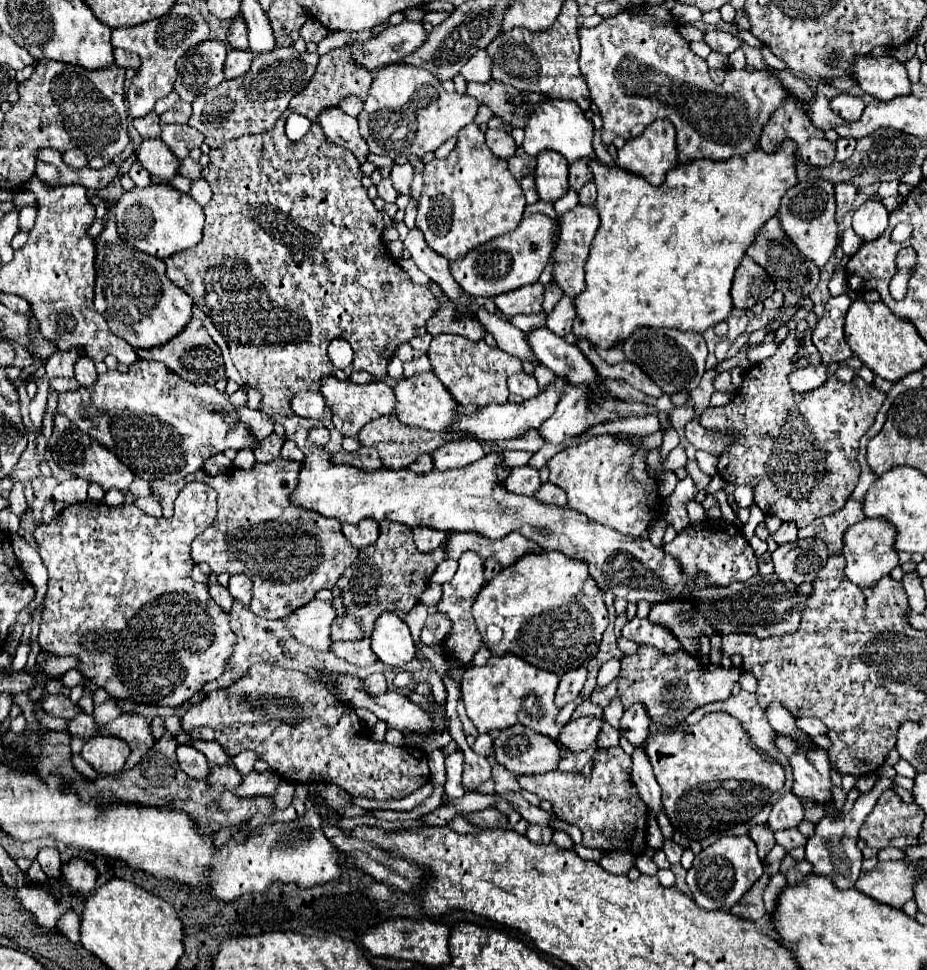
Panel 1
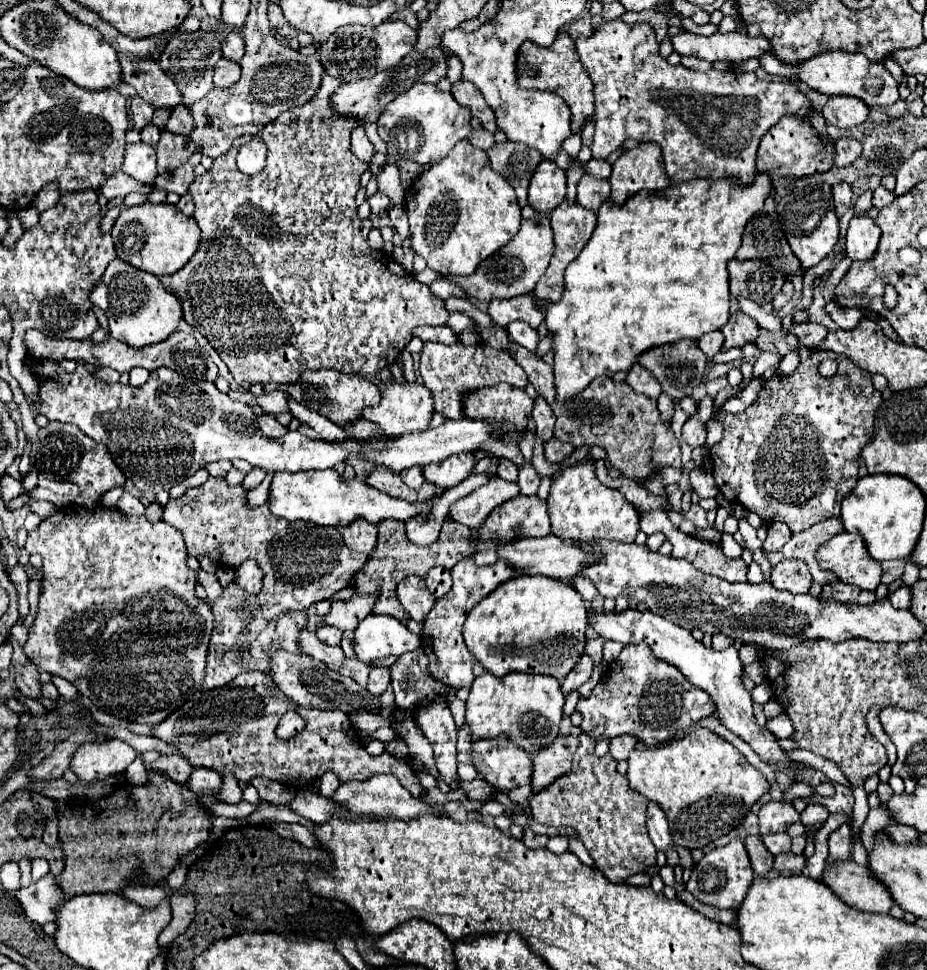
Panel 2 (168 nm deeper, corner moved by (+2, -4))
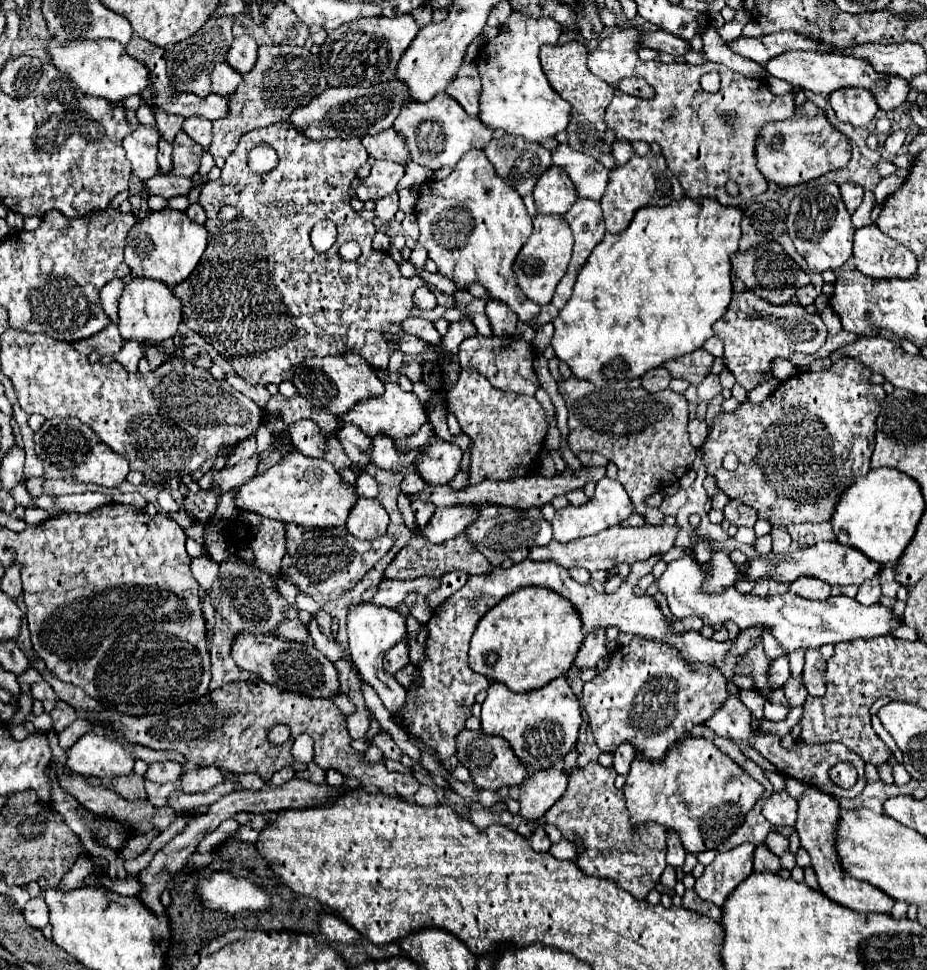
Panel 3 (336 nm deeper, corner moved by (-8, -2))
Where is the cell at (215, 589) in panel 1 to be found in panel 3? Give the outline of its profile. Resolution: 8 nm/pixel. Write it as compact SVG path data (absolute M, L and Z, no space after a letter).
M196 557L192 559L192 575L196 577L196 581L200 583L200 587L204 591L210 589L210 585L214 585L216 577L218 577L218 563L214 563L210 557Z

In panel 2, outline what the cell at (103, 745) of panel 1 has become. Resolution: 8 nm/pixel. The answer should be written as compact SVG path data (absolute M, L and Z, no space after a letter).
M108 739L106 743L84 743L74 751L70 769L82 781L98 781L124 773L136 755L138 753L120 739Z

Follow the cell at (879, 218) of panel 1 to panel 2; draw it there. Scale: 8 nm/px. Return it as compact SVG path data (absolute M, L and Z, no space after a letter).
M852 217L846 233L846 255L852 261L870 261L878 251L878 241L880 229L870 217Z

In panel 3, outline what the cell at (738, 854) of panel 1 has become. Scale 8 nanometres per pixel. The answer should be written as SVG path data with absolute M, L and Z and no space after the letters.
M742 843L730 851L718 853L716 859L704 869L704 875L696 881L694 891L702 899L722 907L728 895L754 871L752 861L754 861L752 843Z

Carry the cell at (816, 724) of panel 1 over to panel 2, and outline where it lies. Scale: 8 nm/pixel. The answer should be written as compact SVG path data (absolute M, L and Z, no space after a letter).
M784 711L778 717L768 719L766 729L772 731L772 735L776 735L778 739L786 739L786 737L792 735L792 723L790 723L790 719L788 719L788 715Z

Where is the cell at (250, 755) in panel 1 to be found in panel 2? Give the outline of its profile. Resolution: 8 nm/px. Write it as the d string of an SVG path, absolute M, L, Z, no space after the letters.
M232 773L222 775L222 787L214 797L218 801L230 803L230 805L238 805L242 801L242 789L238 787L238 781L236 781L236 777Z

